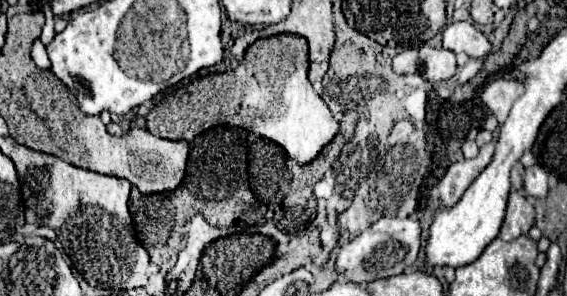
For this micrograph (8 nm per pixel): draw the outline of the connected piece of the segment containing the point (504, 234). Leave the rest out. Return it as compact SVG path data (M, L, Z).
M511 192L499 238L509 242L509 240L515 240L523 234L529 234L533 222L535 222L535 210L533 210L531 202L525 196Z

